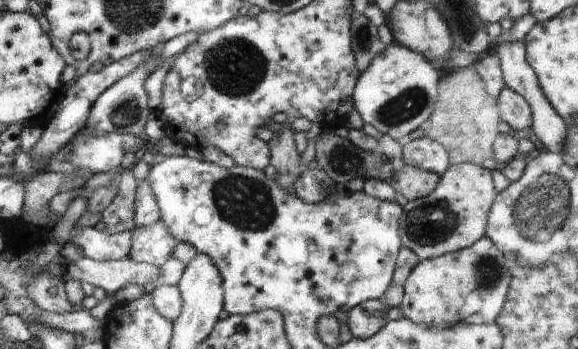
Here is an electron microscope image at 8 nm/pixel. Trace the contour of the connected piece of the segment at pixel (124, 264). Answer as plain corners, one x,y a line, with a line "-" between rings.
86,257
72,265
65,260
63,279
88,281
112,296
128,283
136,283
142,287
146,283
154,284
160,275
162,275
160,267
146,262
135,262
129,257
112,261
91,260

